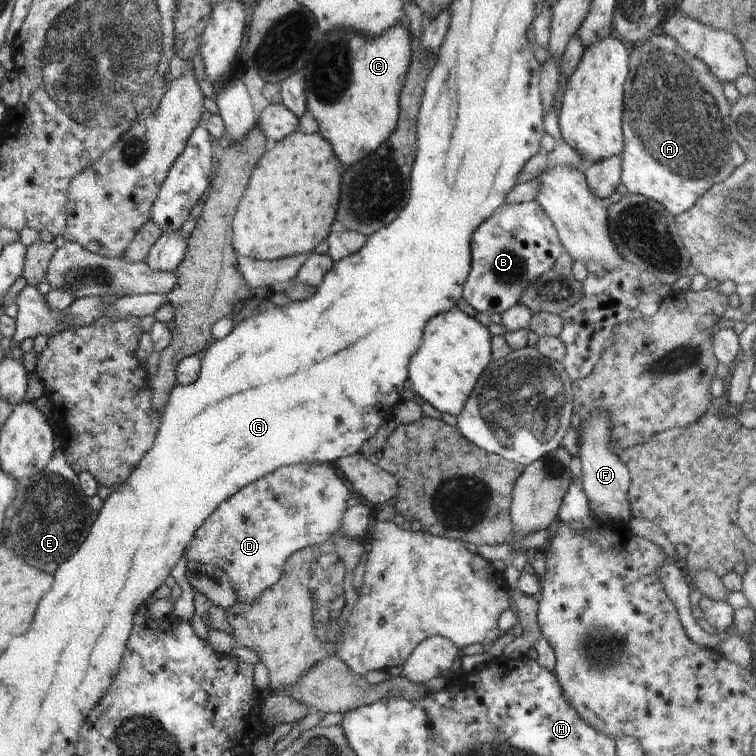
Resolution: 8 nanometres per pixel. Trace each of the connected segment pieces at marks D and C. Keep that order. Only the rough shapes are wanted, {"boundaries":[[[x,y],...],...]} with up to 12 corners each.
{"boundaries":[[[298,463],[208,516],[186,560],[252,604],[292,554],[343,530],[351,493]],[[410,28],[335,29],[300,71],[344,169],[396,129]]]}

